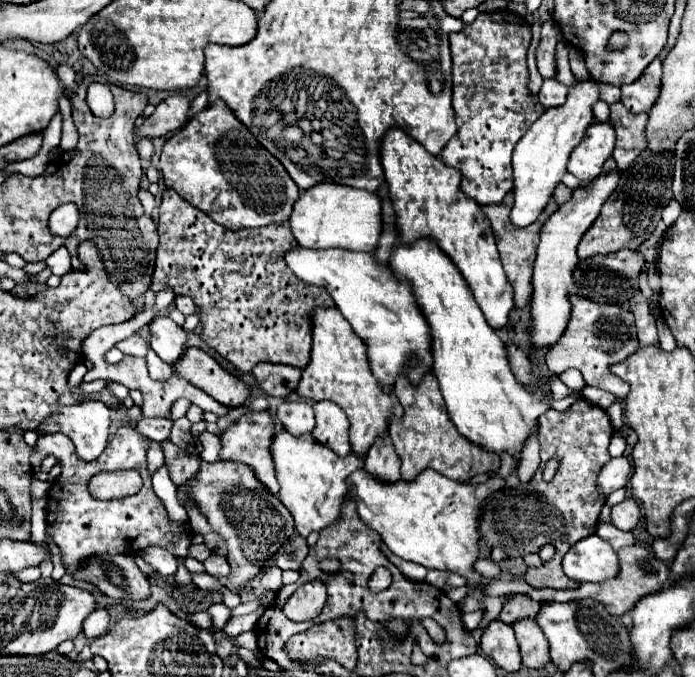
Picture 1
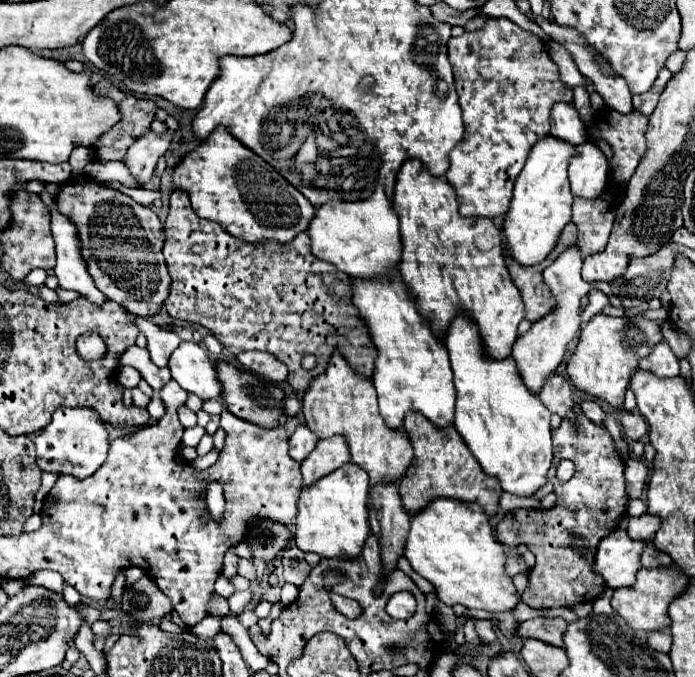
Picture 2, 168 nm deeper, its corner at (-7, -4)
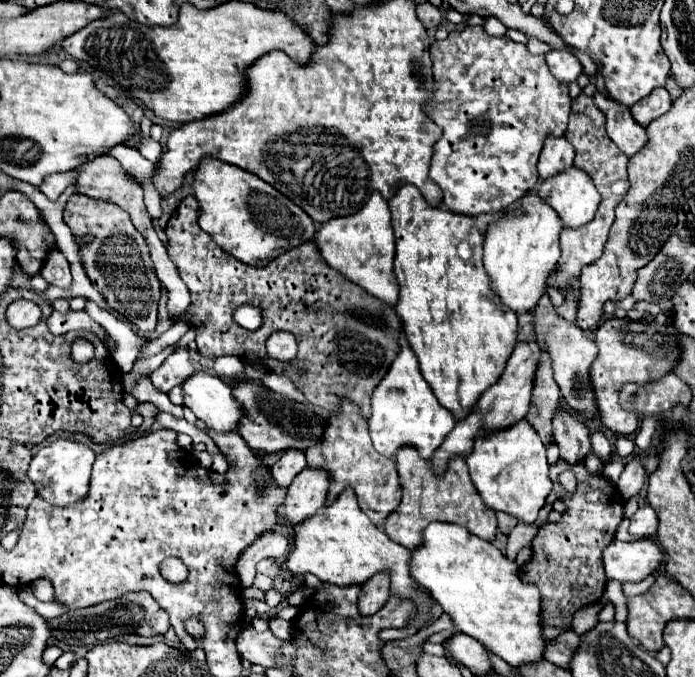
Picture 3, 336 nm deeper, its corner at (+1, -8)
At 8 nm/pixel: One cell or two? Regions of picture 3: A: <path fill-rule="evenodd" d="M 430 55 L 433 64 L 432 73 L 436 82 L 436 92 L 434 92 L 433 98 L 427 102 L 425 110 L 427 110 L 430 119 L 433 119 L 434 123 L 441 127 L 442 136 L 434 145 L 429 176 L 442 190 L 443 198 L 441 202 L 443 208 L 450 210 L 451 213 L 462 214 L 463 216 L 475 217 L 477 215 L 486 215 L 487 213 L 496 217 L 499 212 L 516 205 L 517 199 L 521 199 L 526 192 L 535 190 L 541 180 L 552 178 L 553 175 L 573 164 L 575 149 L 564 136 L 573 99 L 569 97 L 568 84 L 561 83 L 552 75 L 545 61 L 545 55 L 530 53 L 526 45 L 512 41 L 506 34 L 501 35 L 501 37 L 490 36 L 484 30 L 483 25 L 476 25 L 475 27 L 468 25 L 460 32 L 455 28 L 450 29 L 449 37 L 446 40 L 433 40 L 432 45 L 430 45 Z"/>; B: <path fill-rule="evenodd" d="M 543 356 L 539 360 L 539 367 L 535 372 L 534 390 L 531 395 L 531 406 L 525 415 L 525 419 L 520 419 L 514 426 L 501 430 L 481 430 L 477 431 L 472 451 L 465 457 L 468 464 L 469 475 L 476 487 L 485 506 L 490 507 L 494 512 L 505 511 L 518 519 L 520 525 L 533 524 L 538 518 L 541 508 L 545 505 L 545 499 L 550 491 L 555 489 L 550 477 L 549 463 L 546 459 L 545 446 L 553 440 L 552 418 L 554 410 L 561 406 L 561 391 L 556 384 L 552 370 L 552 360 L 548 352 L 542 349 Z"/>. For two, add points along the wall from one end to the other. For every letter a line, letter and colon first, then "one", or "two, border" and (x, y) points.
A: two, border (563, 136), (549, 134), (543, 140), (536, 163), (536, 170), (540, 180)
B: two, border (525, 417), (525, 420), (546, 444)

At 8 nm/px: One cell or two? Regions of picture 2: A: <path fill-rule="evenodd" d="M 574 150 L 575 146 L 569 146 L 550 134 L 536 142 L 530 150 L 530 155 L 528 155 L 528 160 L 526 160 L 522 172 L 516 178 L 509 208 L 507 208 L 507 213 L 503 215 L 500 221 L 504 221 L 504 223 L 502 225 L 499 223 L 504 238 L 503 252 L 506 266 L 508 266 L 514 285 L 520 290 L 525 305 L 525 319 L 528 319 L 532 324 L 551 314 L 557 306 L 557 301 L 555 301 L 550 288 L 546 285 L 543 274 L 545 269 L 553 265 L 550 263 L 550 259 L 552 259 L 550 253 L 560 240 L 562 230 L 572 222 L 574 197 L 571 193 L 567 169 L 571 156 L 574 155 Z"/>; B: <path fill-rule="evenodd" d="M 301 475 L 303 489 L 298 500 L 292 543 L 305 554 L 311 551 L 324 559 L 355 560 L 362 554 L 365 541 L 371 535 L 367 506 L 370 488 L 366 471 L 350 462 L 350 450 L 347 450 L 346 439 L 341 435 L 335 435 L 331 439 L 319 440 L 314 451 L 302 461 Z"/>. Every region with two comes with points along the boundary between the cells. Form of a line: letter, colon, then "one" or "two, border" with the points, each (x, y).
A: two, border (505, 254), (521, 266), (536, 265), (542, 262), (549, 254)
B: two, border (349, 462), (345, 462), (309, 487), (303, 487)

